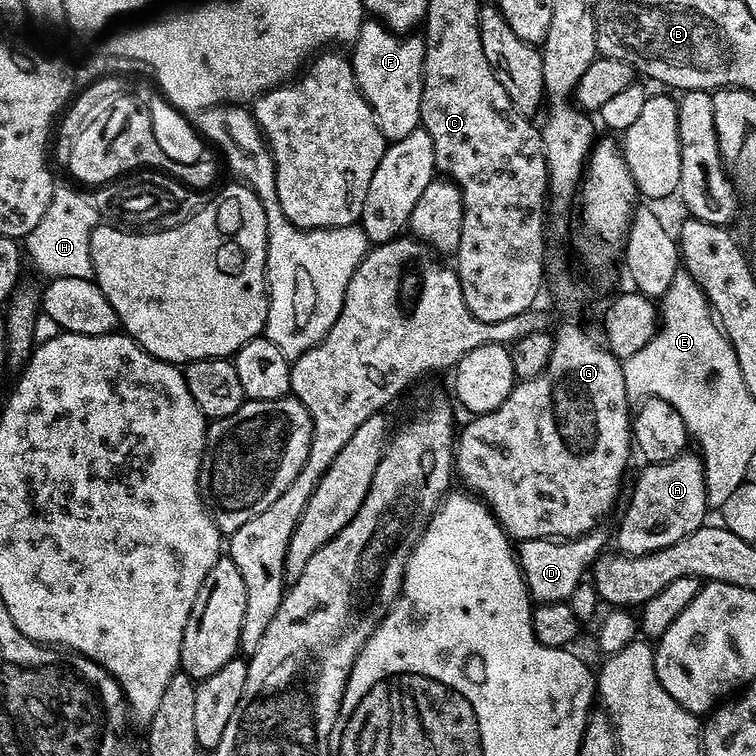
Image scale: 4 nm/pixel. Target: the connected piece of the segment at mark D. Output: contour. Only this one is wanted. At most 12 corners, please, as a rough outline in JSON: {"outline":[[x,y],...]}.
{"outline":[[597,526],[514,551],[533,603],[566,602],[605,551]]}

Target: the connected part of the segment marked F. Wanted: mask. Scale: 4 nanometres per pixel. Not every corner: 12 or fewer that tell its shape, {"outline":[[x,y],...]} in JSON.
{"outline":[[365,19],[354,78],[385,141],[421,127],[424,36]]}

